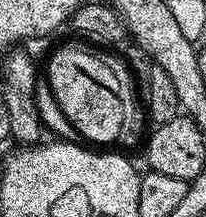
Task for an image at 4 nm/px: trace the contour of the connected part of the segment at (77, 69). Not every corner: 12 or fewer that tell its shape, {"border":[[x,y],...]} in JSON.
{"border":[[60,47],[48,87],[81,140],[123,133],[134,80],[104,49]]}

